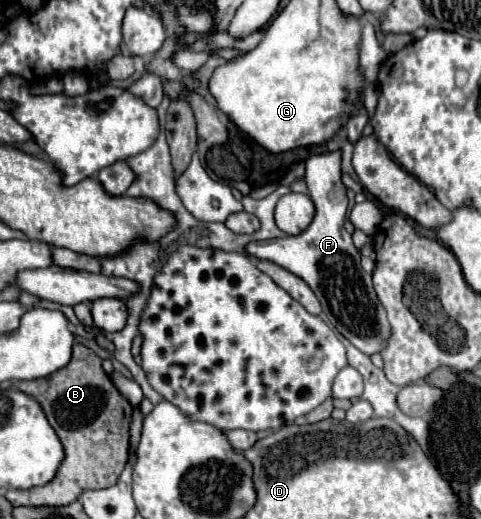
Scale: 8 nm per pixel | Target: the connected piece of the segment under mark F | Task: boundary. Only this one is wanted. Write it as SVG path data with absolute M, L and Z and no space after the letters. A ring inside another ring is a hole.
M328 152L308 158L304 180L316 206L312 224L298 236L252 242L246 246L246 250L258 260L270 260L300 276L320 300L322 312L330 320L330 324L334 324L336 330L358 350L372 356L380 354L386 348L388 338L392 336L392 328L386 318L386 310L372 288L370 274L366 274L360 266L360 252L356 250L352 236L344 230L348 196L340 174L340 152Z

